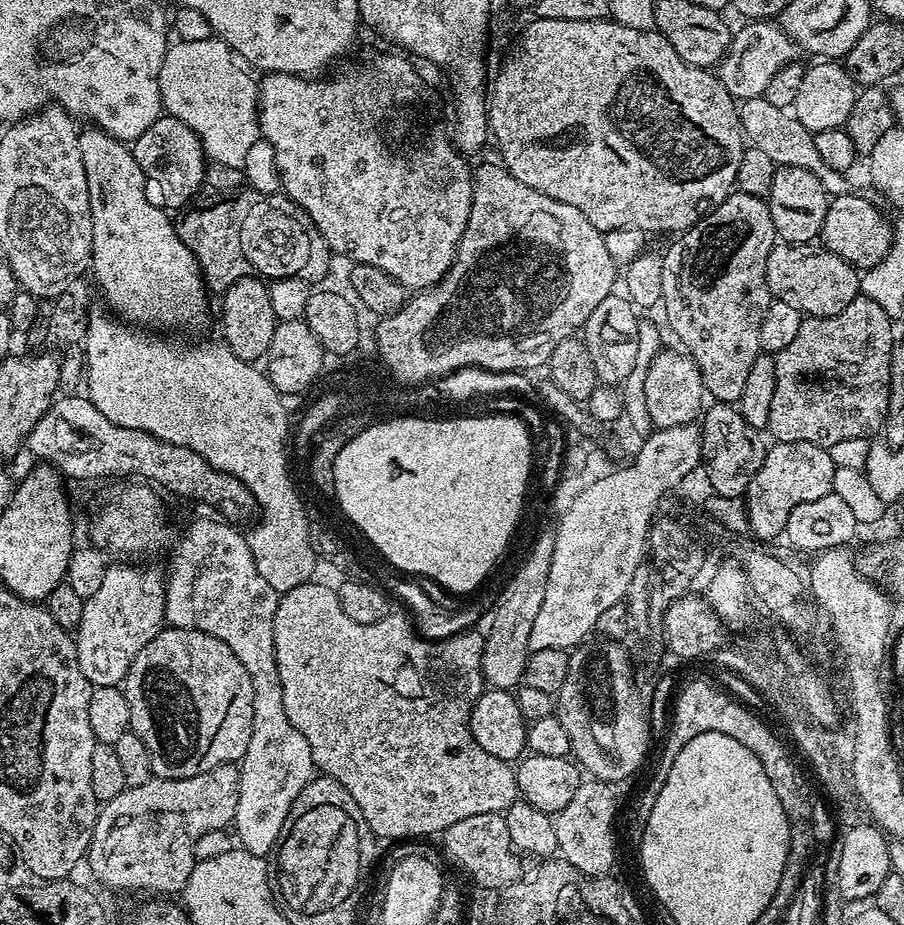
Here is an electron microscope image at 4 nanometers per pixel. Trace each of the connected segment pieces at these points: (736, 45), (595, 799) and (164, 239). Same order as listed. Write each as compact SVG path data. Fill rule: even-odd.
M754 20L745 23L744 32L737 31L732 37L728 52L720 60L718 75L722 86L732 95L733 100L743 102L764 95L770 78L782 70L782 66L793 63L797 59L798 47L780 28L779 23L768 20Z
M581 779L574 798L554 816L559 855L587 876L611 873L616 860L616 792L612 788L615 787L607 780Z
M88 126L81 131L80 149L86 168L90 212L93 214L90 272L91 275L96 275L95 287L100 287L105 302L109 304L107 307L123 323L139 326L144 330L184 328L187 324L198 323L208 312L209 293L206 291L204 273L200 270L196 255L189 250L186 242L182 242L182 238L178 238L173 217L168 217L169 213L159 203L152 204L147 190L144 189L144 171L138 166L131 147L125 141L114 139L102 128Z

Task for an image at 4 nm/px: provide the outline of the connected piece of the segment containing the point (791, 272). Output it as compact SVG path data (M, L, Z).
M777 242L766 260L766 280L773 297L790 302L799 312L809 316L842 314L856 296L861 295L861 273L850 262L838 258L830 249L819 243L785 244Z

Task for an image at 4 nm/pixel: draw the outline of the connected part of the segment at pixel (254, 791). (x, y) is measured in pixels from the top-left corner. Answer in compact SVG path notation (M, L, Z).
M215 519L194 521L177 542L172 561L166 567L164 619L173 628L197 628L226 642L226 646L234 650L234 658L246 666L246 674L250 674L250 682L254 686L254 726L250 730L250 746L246 746L244 759L238 764L240 789L234 836L239 847L255 856L267 857L276 847L282 822L286 822L286 814L290 814L294 798L298 798L298 794L302 794L302 790L314 779L314 765L306 738L302 738L302 734L294 730L290 718L286 718L286 706L282 702L282 678L278 678L274 650L274 610L278 610L280 596L274 586L258 574L247 535L223 519Z

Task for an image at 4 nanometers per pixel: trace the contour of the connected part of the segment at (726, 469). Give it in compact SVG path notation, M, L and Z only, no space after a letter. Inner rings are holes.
M712 402L703 409L702 419L699 421L700 437L702 438L702 469L706 474L710 474L711 484L714 484L714 490L717 496L734 498L743 497L748 491L748 484L758 474L758 470L764 461L766 443L762 437L761 429L750 426L746 418L742 418L739 407Z

